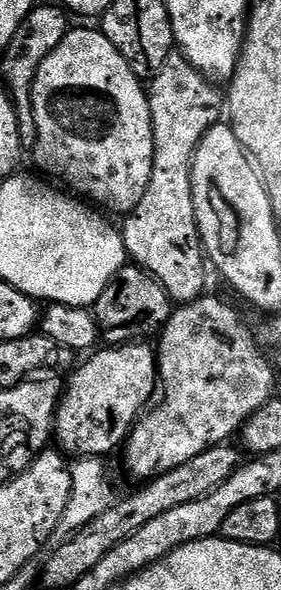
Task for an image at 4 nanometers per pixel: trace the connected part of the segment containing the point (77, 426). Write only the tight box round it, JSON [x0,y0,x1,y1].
[53,343,159,458]

